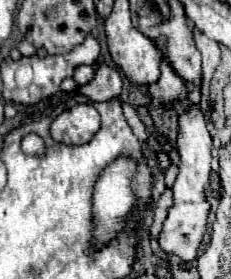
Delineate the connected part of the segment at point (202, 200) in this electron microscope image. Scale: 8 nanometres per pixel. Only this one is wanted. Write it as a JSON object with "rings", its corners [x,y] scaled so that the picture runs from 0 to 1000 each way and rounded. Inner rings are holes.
{"rings":[[[823,373],[814,394],[797,394],[771,416],[771,502],[762,530],[779,552],[779,616],[745,667],[753,688],[753,738],[727,760],[727,781],[710,796],[710,817],[684,846],[684,882],[719,910],[762,910],[797,939],[823,939],[857,910],[857,882],[874,867],[883,824],[892,824],[892,781],[909,760],[909,731],[892,724],[892,667],[909,659],[909,573],[918,573],[918,480],[900,466],[909,430],[892,416],[892,387],[857,373]]]}

